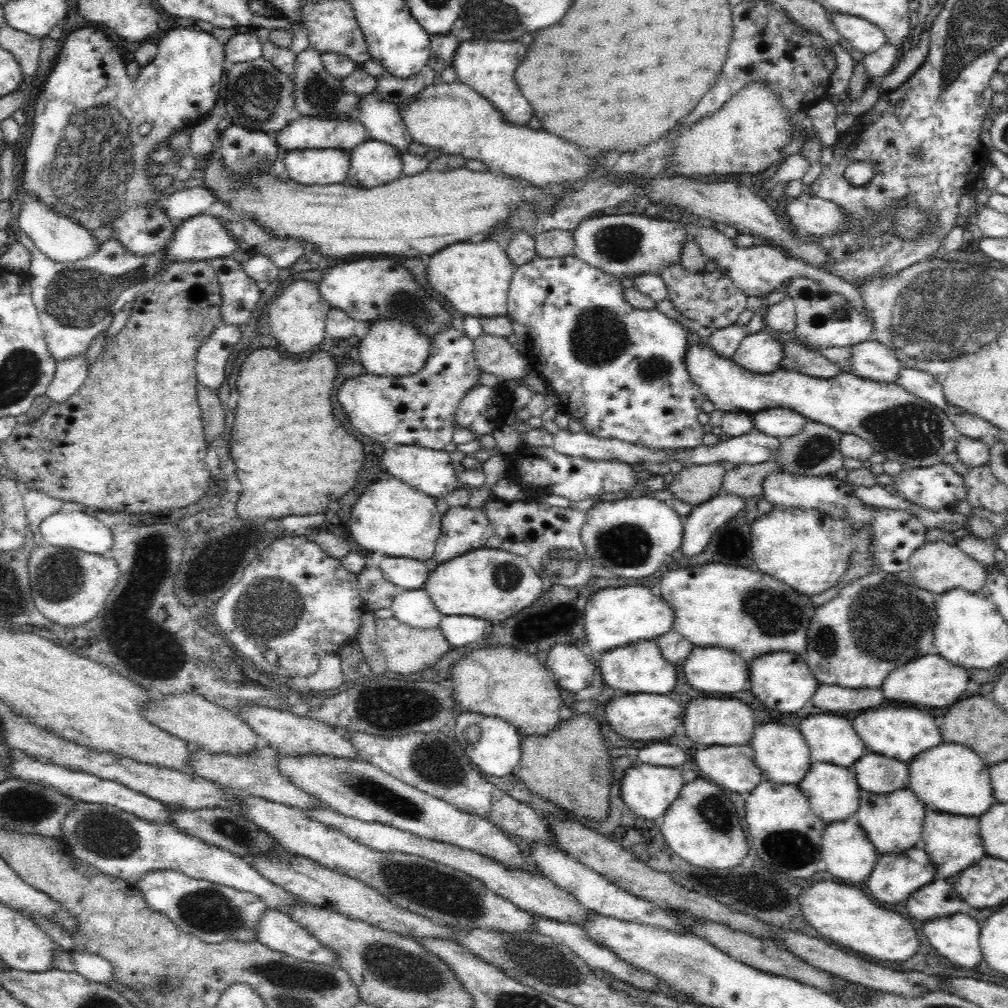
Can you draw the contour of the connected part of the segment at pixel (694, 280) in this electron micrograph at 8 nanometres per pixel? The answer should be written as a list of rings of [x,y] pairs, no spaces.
[[[670,262],[658,272],[666,286],[666,298],[670,300],[679,318],[688,318],[700,326],[714,329],[726,328],[736,323],[736,318],[746,309],[746,294],[732,283],[729,276],[721,270],[712,272],[691,272],[680,262]]]

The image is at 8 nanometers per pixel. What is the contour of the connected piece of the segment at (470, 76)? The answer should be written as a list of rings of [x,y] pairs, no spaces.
[[[474,38],[459,42],[454,52],[451,67],[456,71],[456,82],[460,82],[472,91],[490,101],[502,119],[514,126],[524,126],[532,118],[532,108],[518,92],[514,84],[514,68],[520,64],[526,48],[518,42],[488,42]]]

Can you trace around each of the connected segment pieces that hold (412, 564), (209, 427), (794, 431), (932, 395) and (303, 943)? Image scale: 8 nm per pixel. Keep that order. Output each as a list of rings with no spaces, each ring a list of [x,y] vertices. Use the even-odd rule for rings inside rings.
[[[385,557],[379,568],[400,590],[422,589],[430,572],[424,561],[402,557]]]
[[[196,384],[196,392],[198,392],[198,404],[202,408],[202,422],[204,422],[204,432],[206,432],[206,440],[214,440],[222,434],[224,430],[224,410],[220,406],[218,396],[208,388],[202,388],[200,384]]]
[[[778,407],[755,412],[751,417],[755,426],[754,430],[774,438],[797,435],[808,420],[796,411]]]
[[[901,368],[898,375],[898,384],[904,387],[910,394],[927,400],[947,412],[950,406],[942,385],[929,373],[914,368]]]
[[[267,908],[256,922],[254,940],[264,947],[278,951],[301,961],[334,965],[336,955],[318,943],[306,929],[290,919],[290,915]]]

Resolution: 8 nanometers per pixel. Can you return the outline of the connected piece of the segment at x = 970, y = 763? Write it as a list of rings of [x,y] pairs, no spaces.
[[[942,741],[930,750],[918,752],[907,766],[909,780],[906,787],[913,790],[930,810],[962,816],[980,816],[995,803],[988,768],[971,748]]]

